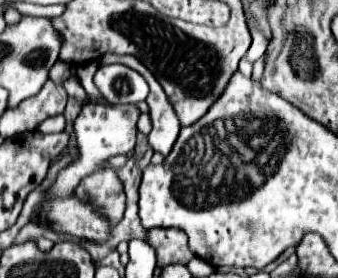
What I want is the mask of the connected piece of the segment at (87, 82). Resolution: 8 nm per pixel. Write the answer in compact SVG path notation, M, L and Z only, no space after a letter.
M89 61L86 63L82 63L77 65L76 75L79 78L79 81L84 88L88 98L100 99L104 100L103 95L99 92L95 84L93 83L93 77L96 73L97 66L99 66L98 61Z

